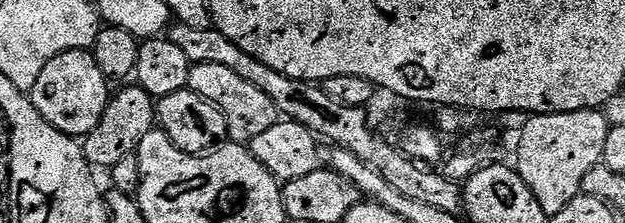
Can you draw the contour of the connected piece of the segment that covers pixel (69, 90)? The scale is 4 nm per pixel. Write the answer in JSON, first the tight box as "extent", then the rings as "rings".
{"extent":[29,50,109,139],"rings":[[[66,50],[45,64],[41,76],[37,76],[37,84],[29,91],[31,102],[61,132],[70,134],[72,138],[82,139],[101,120],[109,101],[109,79],[97,68],[97,60],[91,50]]]}

